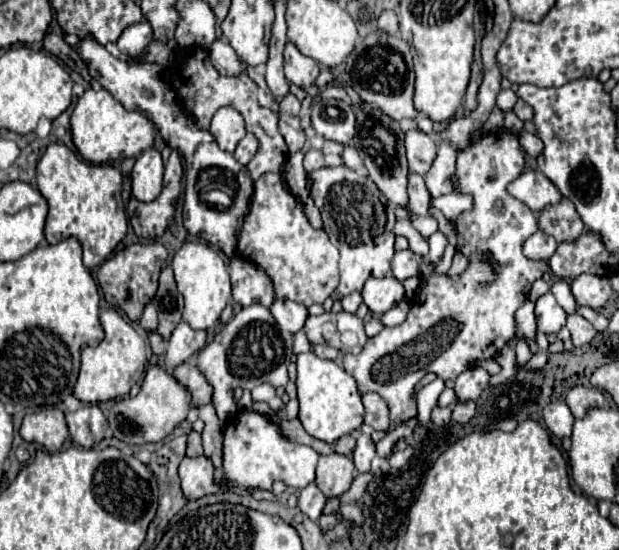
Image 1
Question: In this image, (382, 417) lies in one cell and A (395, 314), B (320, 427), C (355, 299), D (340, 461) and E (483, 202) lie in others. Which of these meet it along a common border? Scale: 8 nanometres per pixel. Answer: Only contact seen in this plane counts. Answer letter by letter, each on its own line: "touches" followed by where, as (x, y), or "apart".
A: apart
B: touches (364, 410)
C: apart
D: apart
E: touches (385, 402)

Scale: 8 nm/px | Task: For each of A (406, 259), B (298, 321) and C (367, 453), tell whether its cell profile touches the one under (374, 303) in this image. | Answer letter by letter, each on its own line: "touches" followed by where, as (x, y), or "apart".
A: touches (395, 277)
B: apart
C: apart

